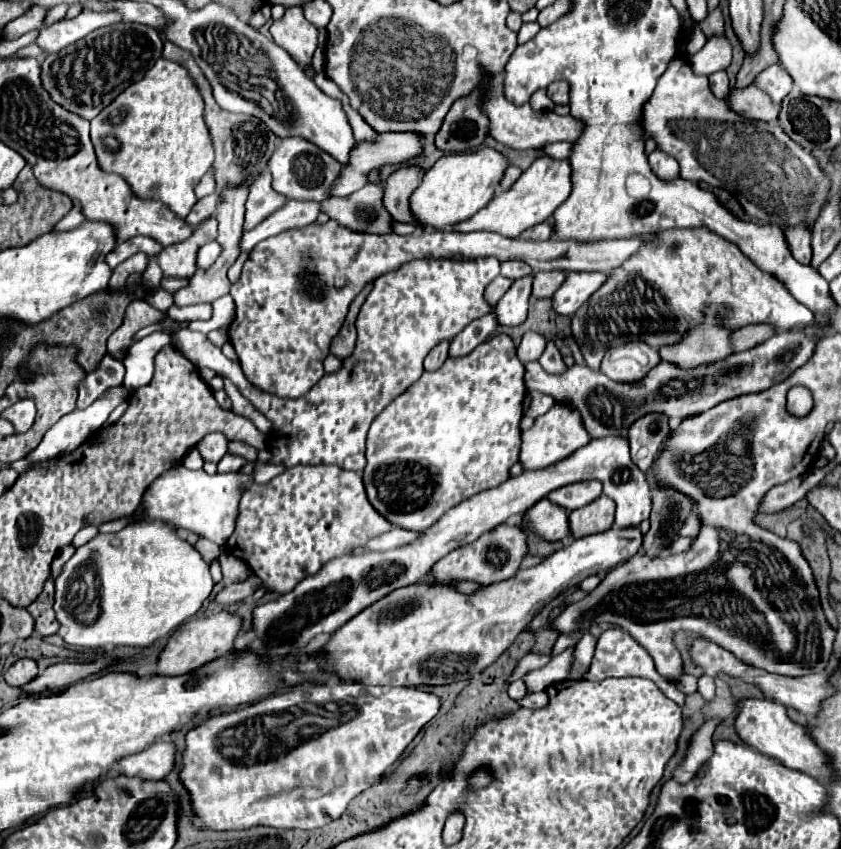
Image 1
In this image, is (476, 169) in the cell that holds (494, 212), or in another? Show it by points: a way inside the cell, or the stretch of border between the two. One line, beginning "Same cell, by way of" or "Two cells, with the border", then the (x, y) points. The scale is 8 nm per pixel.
Two cells, with the border (451, 228), (453, 225), (466, 221), (473, 217), (473, 215), (476, 215), (494, 199), (498, 192)

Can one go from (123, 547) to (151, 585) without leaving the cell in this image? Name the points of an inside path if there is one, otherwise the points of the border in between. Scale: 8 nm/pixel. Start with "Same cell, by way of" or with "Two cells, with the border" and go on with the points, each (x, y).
Same cell, by way of (133, 575), (154, 579)

